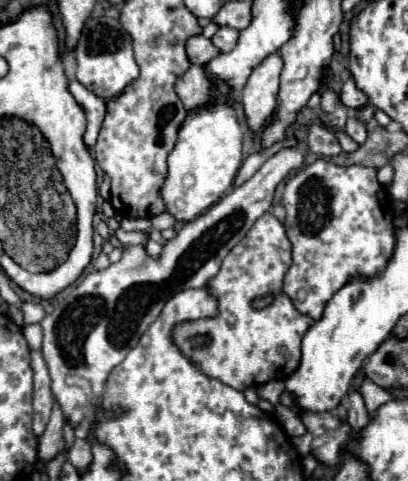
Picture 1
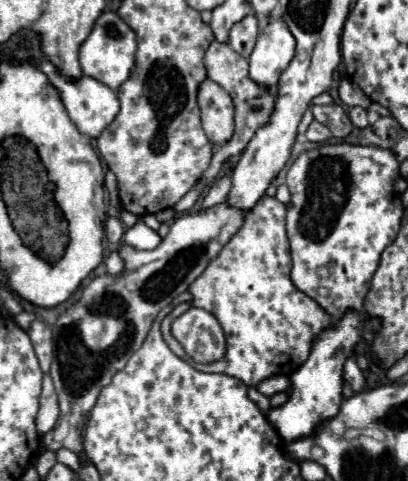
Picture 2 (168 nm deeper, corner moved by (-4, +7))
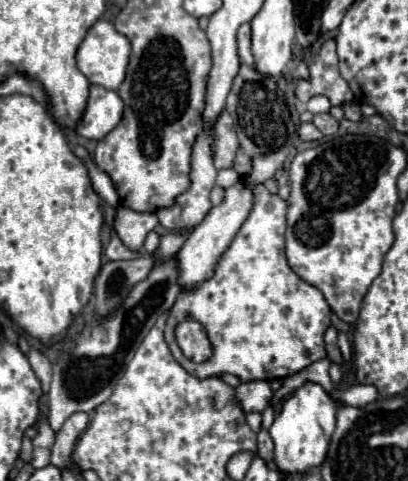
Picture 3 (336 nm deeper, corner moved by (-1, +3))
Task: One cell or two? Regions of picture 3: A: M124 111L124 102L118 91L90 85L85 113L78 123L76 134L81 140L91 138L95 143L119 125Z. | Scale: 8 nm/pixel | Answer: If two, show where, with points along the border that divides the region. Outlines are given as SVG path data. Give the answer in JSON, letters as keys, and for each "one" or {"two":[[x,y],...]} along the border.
{"A":"one"}

